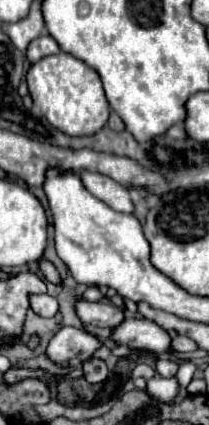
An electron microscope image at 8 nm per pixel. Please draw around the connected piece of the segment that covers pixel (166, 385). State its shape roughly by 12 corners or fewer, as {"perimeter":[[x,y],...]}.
{"perimeter":[[153,377],[147,393],[161,403],[173,403],[179,395],[175,377]]}

